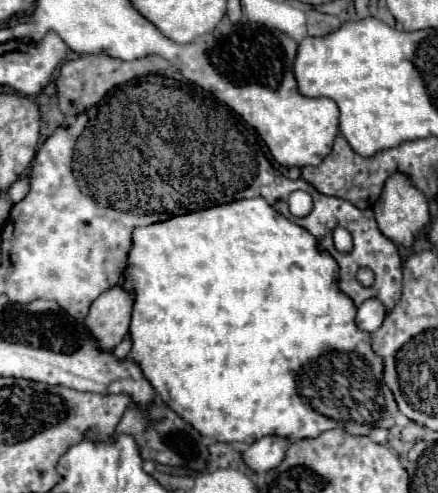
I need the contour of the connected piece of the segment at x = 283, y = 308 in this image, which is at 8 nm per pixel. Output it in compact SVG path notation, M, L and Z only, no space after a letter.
M248 198L230 202L226 206L212 206L206 210L194 210L190 214L180 214L168 218L166 222L154 222L154 226L134 228L132 248L126 258L126 268L122 270L120 286L134 294L130 338L132 350L130 358L136 362L144 376L154 386L156 394L186 422L190 422L202 436L216 438L218 442L244 442L252 444L264 436L276 434L286 438L316 438L326 430L342 428L356 436L366 436L374 426L390 428L398 414L398 406L392 392L382 382L382 358L378 358L370 348L370 334L356 328L356 306L354 302L338 290L338 270L336 260L320 250L318 240L290 222L264 198Z

